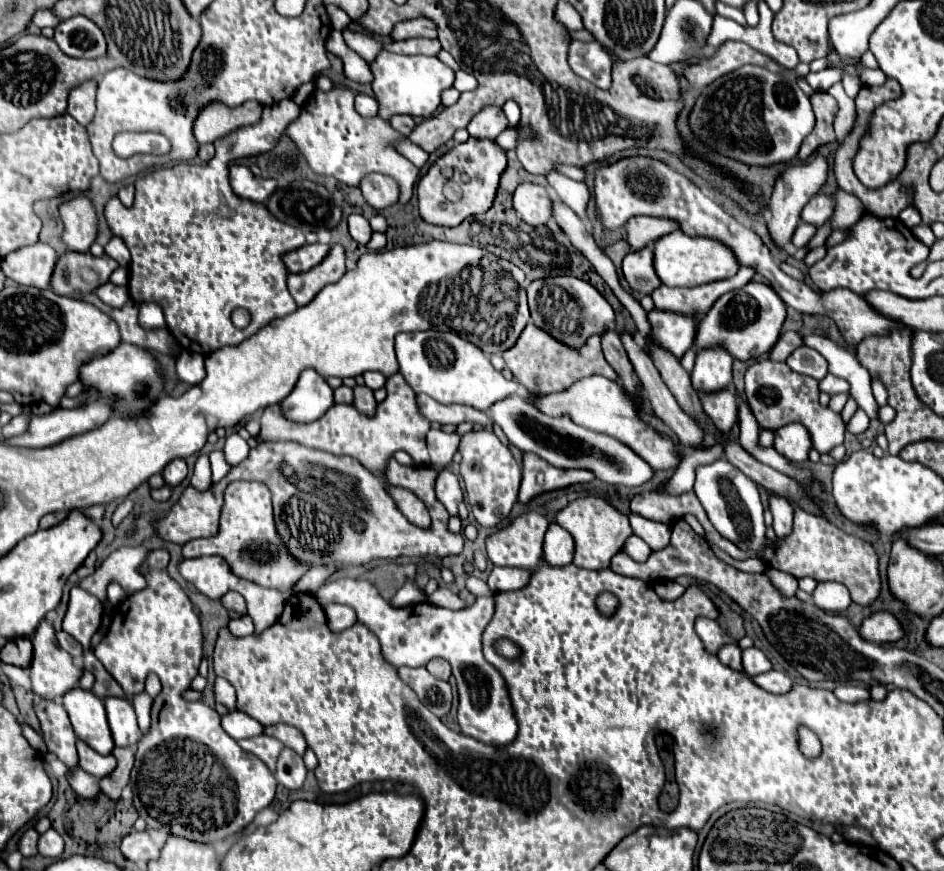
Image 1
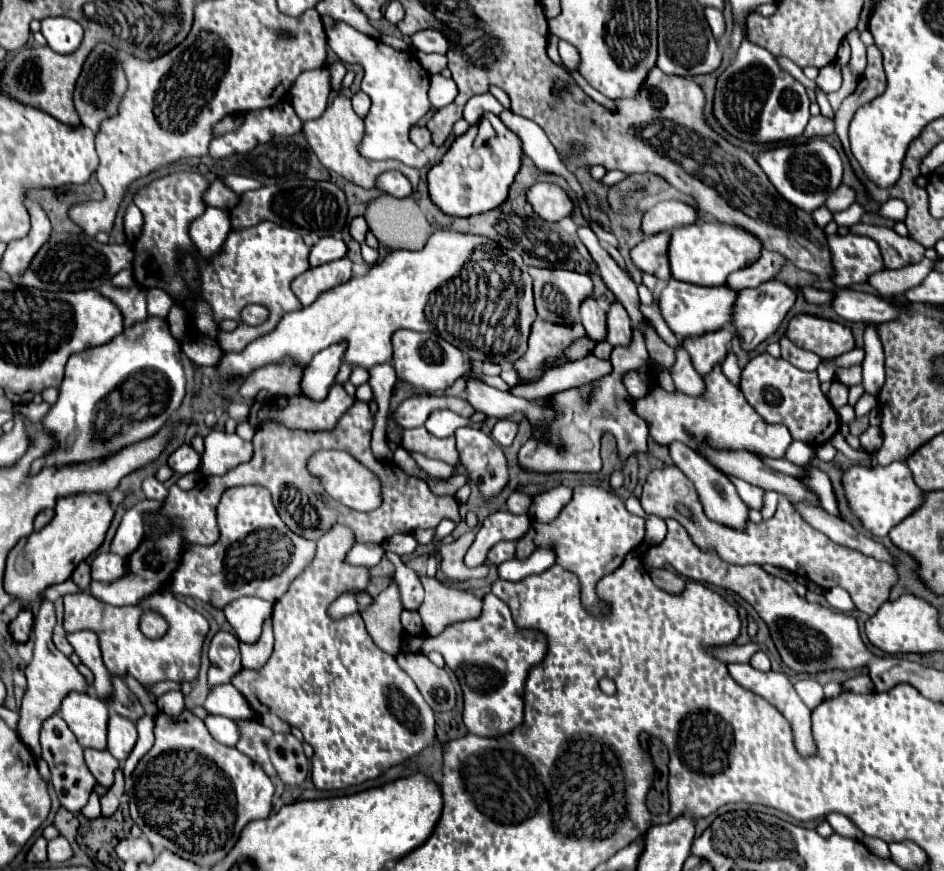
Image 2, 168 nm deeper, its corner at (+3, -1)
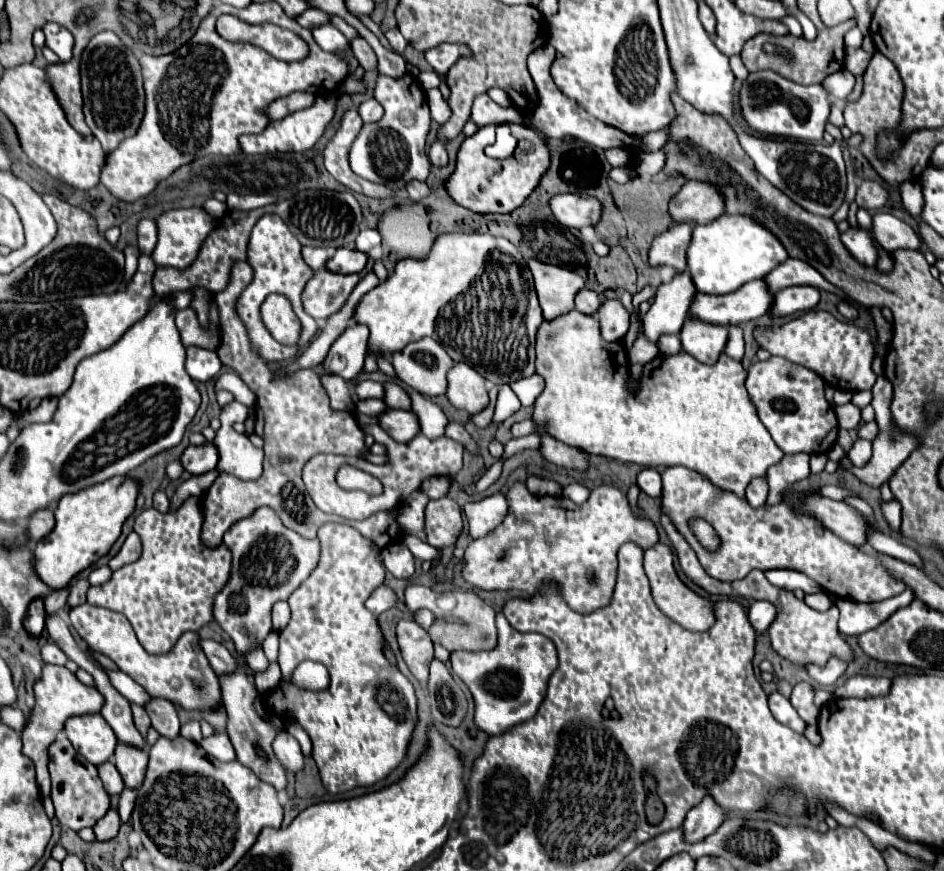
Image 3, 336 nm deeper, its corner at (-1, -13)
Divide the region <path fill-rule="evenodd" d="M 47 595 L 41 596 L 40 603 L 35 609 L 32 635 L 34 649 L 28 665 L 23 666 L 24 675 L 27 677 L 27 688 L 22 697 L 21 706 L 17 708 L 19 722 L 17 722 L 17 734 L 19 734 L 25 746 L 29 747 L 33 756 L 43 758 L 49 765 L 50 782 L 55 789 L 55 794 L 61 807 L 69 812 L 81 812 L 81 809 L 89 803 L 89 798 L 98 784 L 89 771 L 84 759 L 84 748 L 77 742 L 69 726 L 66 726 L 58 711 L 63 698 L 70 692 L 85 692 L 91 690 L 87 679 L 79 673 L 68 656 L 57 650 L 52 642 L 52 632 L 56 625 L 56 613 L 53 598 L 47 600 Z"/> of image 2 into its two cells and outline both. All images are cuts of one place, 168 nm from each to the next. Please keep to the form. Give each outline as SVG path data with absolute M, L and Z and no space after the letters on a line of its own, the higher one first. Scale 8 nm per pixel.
M47 595L41 596L40 603L35 609L34 625L32 635L34 640L34 649L32 657L28 665L23 666L24 675L27 677L27 688L22 697L21 706L17 708L19 713L19 722L17 722L17 734L19 734L25 746L29 747L33 756L38 759L42 757L42 749L40 746L40 730L43 722L58 713L61 701L70 694L70 692L85 692L91 690L91 685L87 679L79 673L78 668L73 665L68 656L64 656L62 652L57 650L52 642L52 632L56 625L56 613L53 598L47 600Z
M59 713L53 714L43 722L40 730L40 746L42 758L49 765L50 782L55 789L55 794L61 807L69 812L81 812L81 809L89 803L89 798L98 784L89 771L84 759L84 748L77 742L69 726L66 726Z

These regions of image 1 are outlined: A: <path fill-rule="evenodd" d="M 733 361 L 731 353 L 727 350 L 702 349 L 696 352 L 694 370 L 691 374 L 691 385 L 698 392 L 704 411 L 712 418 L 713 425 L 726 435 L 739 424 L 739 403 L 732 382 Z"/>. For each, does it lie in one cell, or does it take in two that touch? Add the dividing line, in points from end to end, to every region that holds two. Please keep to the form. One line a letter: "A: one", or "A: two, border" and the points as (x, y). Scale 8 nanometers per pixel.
A: two, border (732, 389), (729, 387), (711, 393), (699, 394)

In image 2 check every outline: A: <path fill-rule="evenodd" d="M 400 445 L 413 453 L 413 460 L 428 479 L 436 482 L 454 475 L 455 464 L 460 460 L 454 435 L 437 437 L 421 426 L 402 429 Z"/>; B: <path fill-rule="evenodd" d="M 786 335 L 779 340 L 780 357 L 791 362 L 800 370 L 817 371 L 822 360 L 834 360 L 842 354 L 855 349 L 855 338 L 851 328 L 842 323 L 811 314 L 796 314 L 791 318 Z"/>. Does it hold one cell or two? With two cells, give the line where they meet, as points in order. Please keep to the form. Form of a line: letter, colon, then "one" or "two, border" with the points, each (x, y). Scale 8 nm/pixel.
A: two, border (411, 452), (420, 452), (429, 458), (436, 458), (453, 467)
B: two, border (785, 336), (798, 346), (816, 353), (822, 359)

